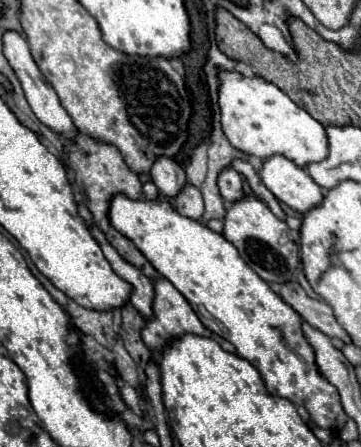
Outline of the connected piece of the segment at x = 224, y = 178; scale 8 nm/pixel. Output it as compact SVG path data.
M227 167L225 171L221 171L219 175L219 189L221 189L221 195L227 203L235 203L239 199L243 199L243 181L241 181L241 175Z

